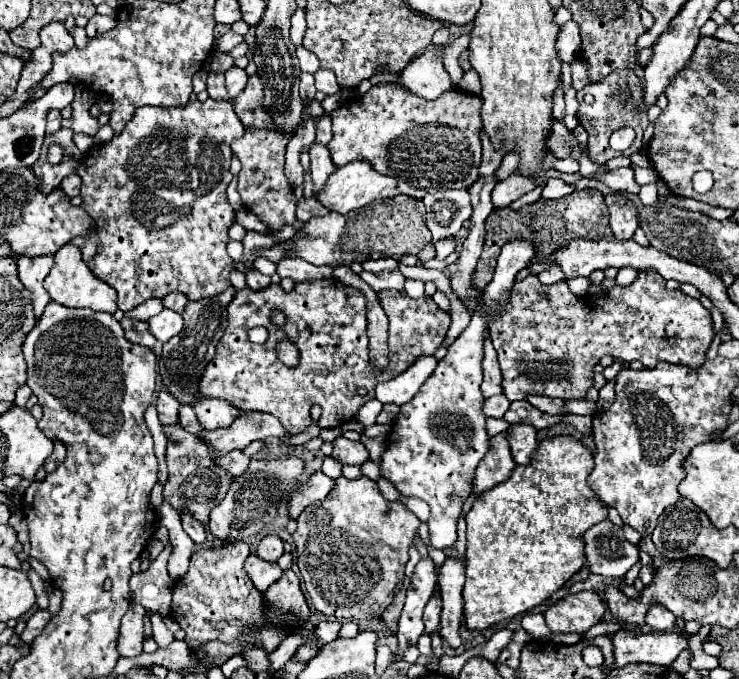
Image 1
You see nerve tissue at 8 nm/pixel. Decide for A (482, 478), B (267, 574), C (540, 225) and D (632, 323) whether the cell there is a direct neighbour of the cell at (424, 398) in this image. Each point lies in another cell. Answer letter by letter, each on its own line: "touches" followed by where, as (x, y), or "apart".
A: touches (478, 464)
B: apart
C: touches (501, 249)
D: touches (504, 308)

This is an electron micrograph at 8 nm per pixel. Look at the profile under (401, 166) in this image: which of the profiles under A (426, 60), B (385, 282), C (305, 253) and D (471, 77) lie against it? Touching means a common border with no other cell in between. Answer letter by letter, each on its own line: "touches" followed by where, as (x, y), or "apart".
A: touches (420, 96)
B: apart
C: touches (409, 196)
D: touches (467, 93)

